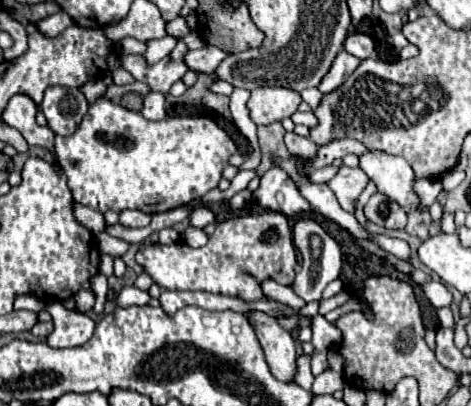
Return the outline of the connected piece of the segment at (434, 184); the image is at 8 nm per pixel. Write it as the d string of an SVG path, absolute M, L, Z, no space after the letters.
M417 180L415 194L419 194L419 206L415 210L417 212L429 210L439 192L441 192L441 180Z

